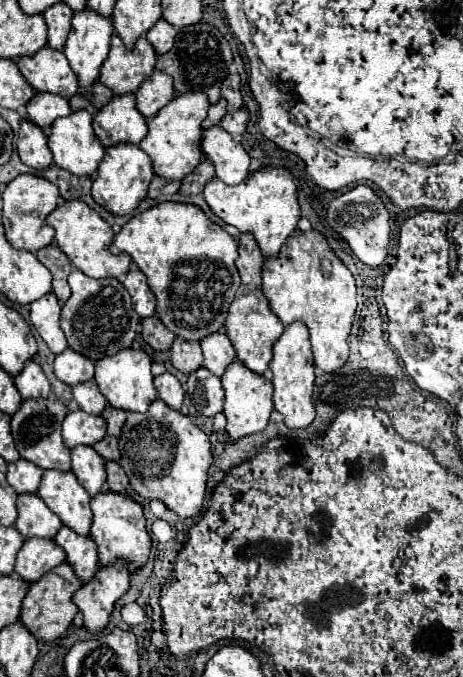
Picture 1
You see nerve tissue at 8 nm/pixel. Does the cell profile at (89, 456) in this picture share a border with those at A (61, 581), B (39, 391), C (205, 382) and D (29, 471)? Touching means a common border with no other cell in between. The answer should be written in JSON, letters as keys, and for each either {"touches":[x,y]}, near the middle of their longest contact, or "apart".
{"A":"apart","B":"apart","C":"apart","D":"apart"}

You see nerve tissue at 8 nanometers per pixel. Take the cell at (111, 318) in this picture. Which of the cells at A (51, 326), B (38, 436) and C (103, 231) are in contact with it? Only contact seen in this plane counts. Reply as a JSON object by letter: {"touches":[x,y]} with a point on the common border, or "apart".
{"A":{"touches":[61,326]},"B":"apart","C":{"touches":[93,276]}}

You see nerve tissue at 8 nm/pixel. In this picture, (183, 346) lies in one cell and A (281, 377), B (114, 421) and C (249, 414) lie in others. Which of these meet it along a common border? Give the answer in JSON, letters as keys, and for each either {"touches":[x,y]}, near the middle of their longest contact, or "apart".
{"A":"apart","B":"apart","C":"apart"}

